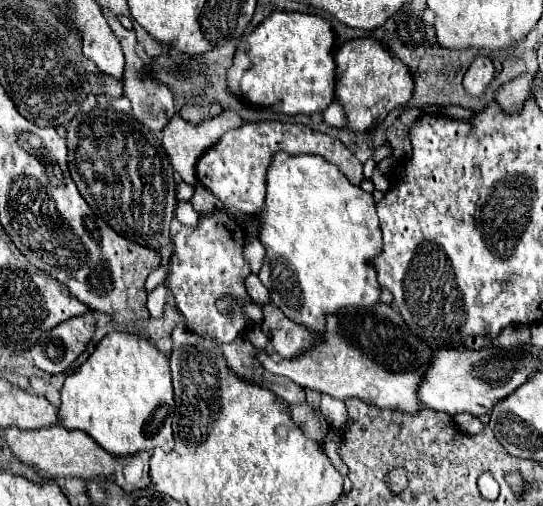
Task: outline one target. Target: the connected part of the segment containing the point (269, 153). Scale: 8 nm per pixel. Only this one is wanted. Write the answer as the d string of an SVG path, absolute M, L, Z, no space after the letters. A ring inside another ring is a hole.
M248 122L236 130L228 130L210 150L206 150L196 164L196 178L202 186L206 186L214 196L218 196L224 208L234 208L244 214L260 214L264 210L264 194L266 194L266 170L272 164L276 152L286 152L290 156L300 154L318 154L330 164L338 166L350 182L360 186L364 180L362 162L334 136L314 132L302 124L288 122Z

